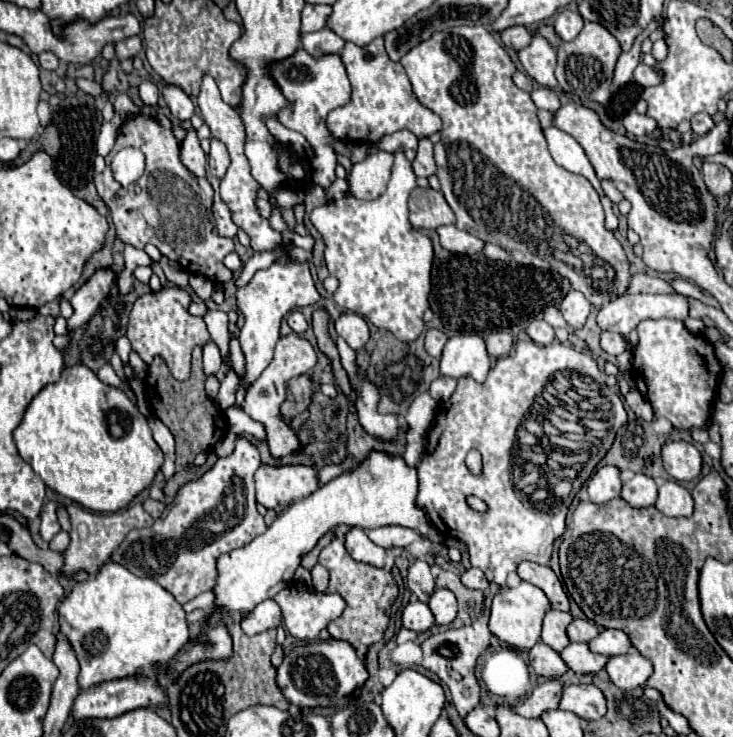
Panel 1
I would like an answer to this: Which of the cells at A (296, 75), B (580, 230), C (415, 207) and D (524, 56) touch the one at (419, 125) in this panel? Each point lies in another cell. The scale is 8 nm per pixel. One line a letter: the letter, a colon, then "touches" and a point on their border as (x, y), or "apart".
A: touches (340, 105)
B: touches (414, 93)
C: apart
D: apart

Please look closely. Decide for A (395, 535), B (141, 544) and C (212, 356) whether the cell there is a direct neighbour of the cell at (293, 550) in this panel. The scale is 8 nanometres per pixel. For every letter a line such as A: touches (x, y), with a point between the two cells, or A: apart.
A: touches (397, 525)
B: touches (231, 551)
C: apart

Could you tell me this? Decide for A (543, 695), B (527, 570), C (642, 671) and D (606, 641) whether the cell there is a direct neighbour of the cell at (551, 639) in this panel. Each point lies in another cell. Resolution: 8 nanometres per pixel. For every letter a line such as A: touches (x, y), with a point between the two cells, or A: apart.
A: apart
B: touches (560, 610)
C: apart
D: apart

